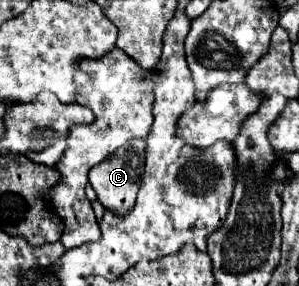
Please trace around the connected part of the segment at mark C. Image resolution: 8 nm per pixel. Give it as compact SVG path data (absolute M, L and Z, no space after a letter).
M137 141L137 143L123 145L121 149L115 151L115 155L109 155L89 171L89 183L95 189L97 199L105 209L115 211L119 215L131 211L143 177L143 163L145 163L145 141Z

